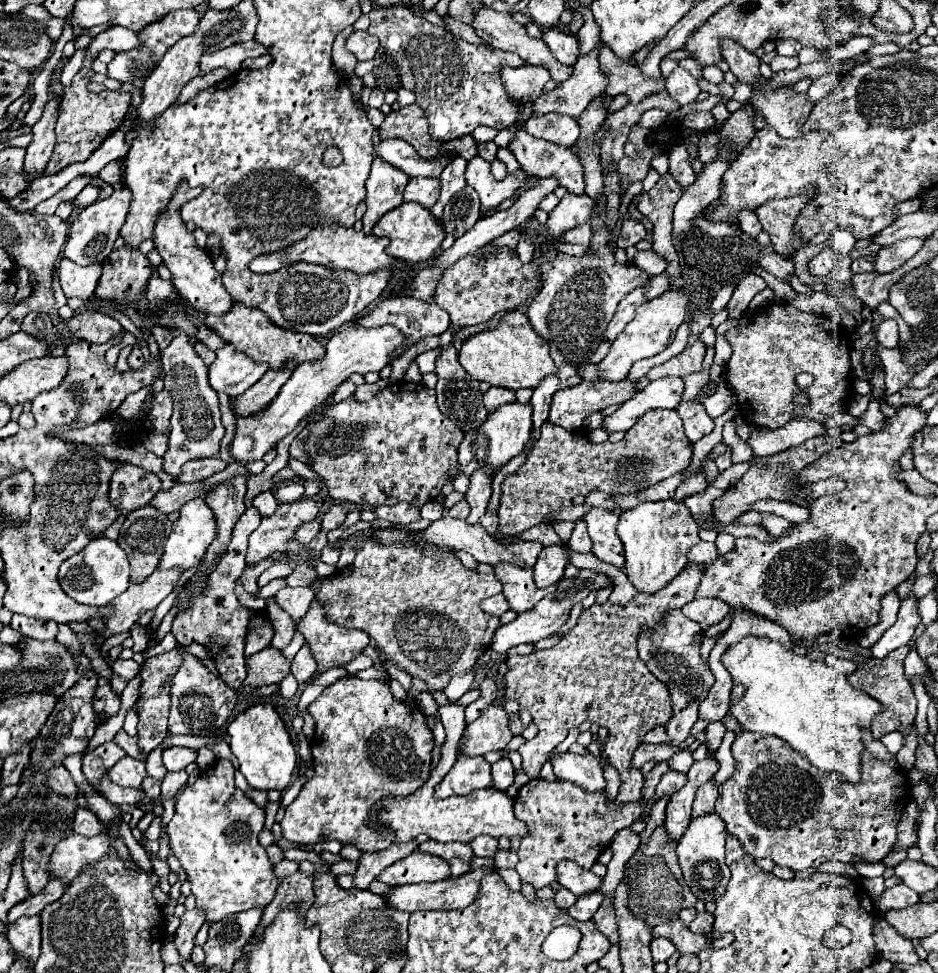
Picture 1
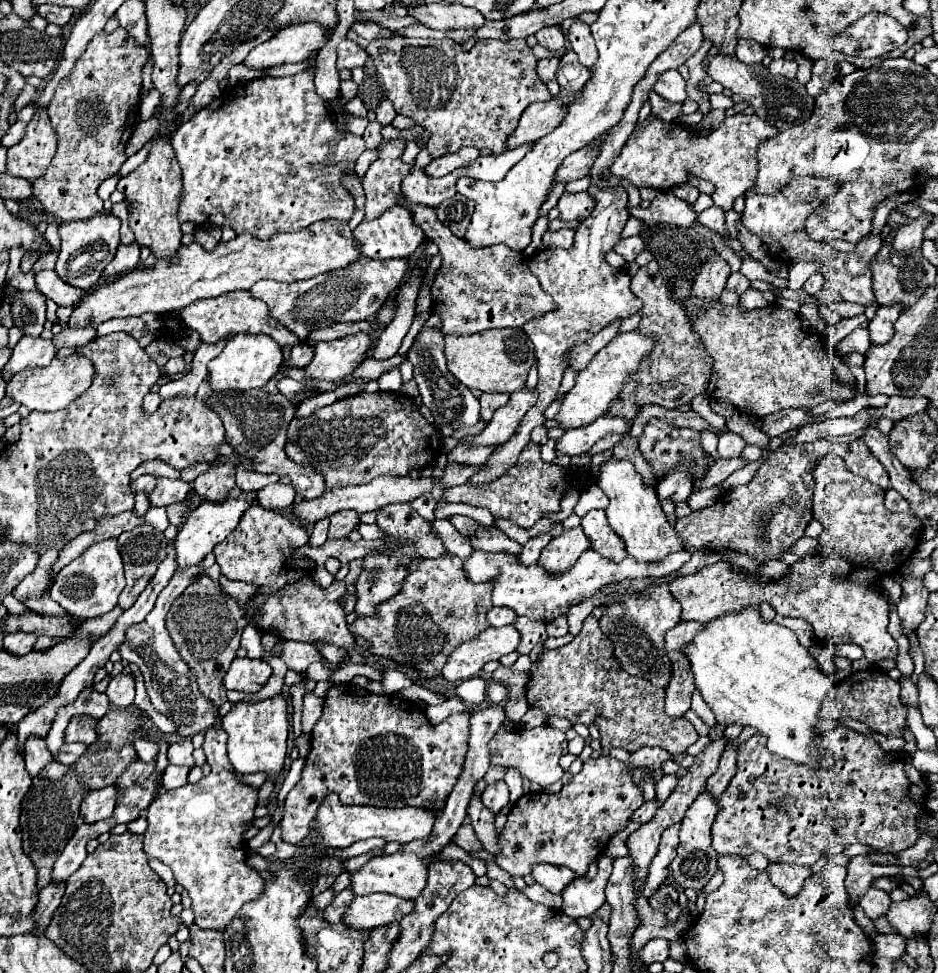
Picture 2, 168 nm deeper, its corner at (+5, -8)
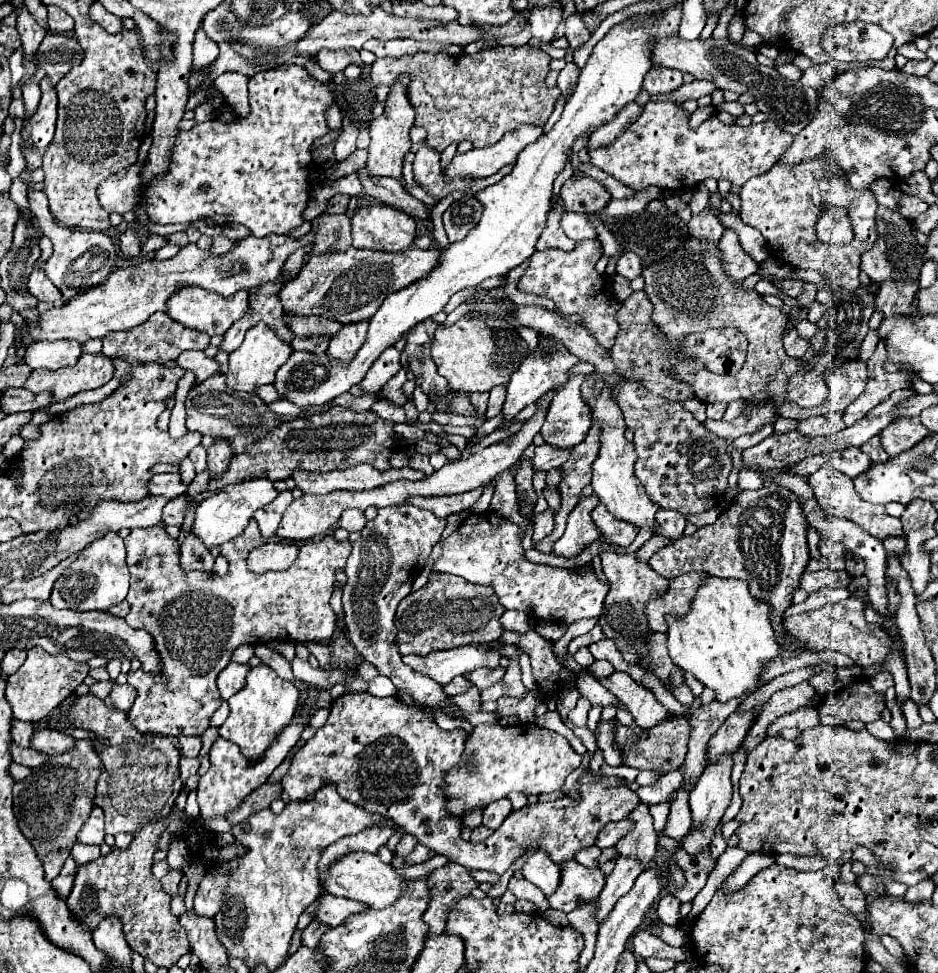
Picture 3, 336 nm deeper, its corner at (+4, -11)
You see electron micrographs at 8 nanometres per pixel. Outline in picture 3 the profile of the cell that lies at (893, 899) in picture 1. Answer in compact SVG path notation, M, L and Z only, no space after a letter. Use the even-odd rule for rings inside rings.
M846 860L840 866L840 876L834 882L834 892L840 898L842 906L846 906L850 912L864 912L866 910L866 900L864 900L864 892L856 886L854 882L854 874L850 870L852 862Z

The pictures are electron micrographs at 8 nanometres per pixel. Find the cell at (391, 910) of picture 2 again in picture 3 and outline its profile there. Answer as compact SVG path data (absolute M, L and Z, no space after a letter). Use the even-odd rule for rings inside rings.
M330 894L318 896L318 910L314 912L314 920L326 926L340 926L348 916L366 910L364 904L354 904L354 900L334 898Z

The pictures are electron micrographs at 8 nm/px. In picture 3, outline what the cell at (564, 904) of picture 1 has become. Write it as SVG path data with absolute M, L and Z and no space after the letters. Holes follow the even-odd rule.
M512 876L512 878L510 878L510 884L508 884L508 890L510 890L516 898L524 898L524 900L534 902L540 912L548 910L548 904L546 904L546 898L544 898L542 890L540 890L540 888L534 888L526 878L516 878L516 876Z

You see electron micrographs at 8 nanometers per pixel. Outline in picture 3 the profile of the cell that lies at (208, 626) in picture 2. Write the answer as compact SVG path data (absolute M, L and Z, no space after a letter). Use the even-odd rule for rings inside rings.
M254 520L248 528L222 544L222 556L228 558L230 570L226 576L216 576L214 572L184 572L180 568L180 544L170 538L162 526L132 530L126 538L126 564L130 568L130 592L126 596L130 612L124 618L130 628L146 630L154 638L154 648L160 656L160 672L150 674L140 670L128 672L128 684L138 690L138 698L128 712L130 722L144 734L164 734L164 736L200 736L210 722L210 716L220 708L222 698L218 696L216 678L222 668L228 666L232 652L240 644L266 644L270 640L328 640L336 630L336 612L330 608L330 596L336 582L336 572L344 570L350 556L352 544L336 542L334 536L324 536L322 542L308 542L302 546L298 560L292 568L284 572L266 572L254 576L246 568L246 556L252 548L262 546L262 534Z

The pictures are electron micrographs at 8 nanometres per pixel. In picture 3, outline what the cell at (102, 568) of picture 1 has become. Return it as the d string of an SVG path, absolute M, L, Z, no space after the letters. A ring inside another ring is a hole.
M106 534L100 540L94 540L90 546L80 550L78 558L60 574L52 588L50 602L56 608L68 608L76 612L88 610L108 610L110 606L122 602L130 588L130 574L126 568L126 550L124 540L118 534Z

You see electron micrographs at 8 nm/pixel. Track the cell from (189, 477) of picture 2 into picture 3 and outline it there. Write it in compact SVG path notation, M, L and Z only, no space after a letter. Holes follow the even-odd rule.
M196 446L188 456L190 456L190 460L194 462L196 472L202 472L202 470L206 468L206 448L204 448L204 446Z

